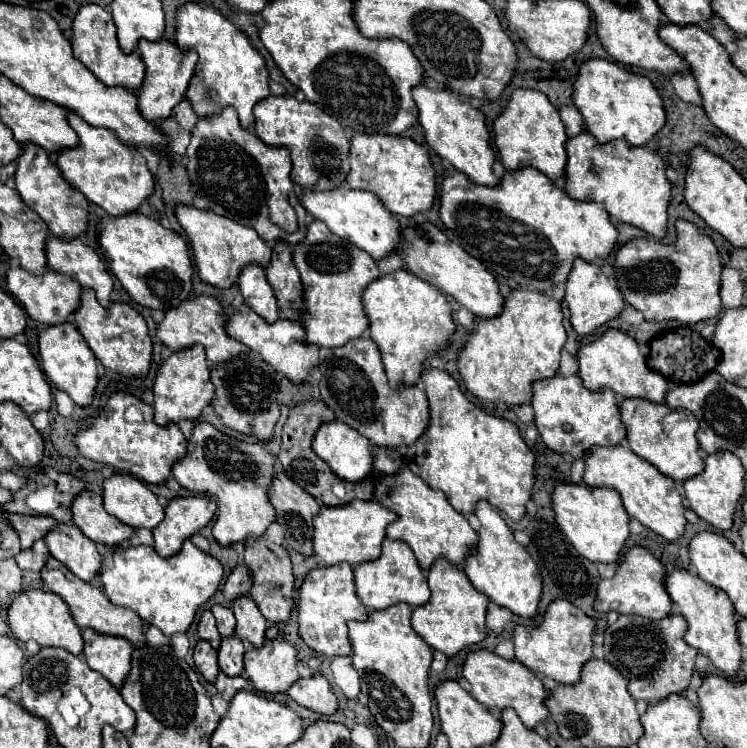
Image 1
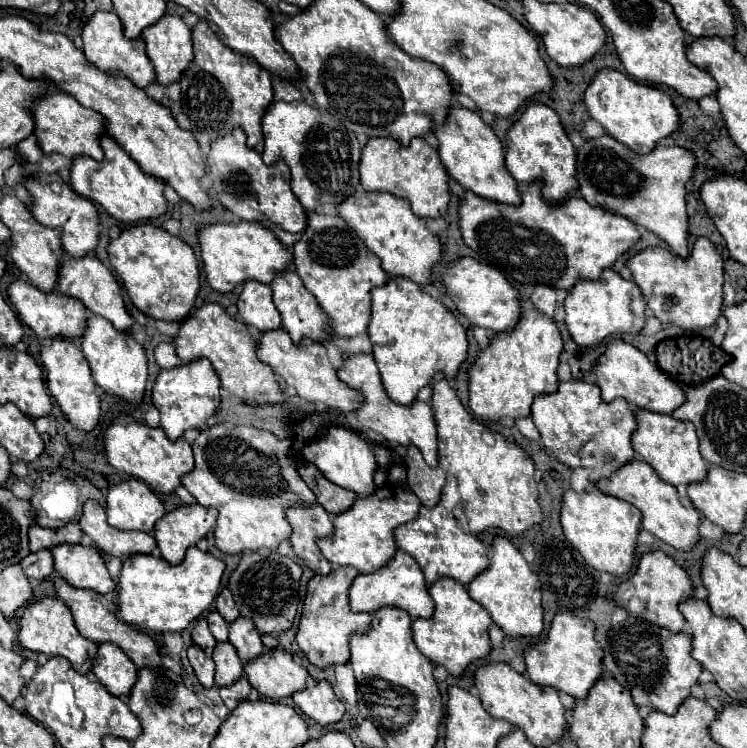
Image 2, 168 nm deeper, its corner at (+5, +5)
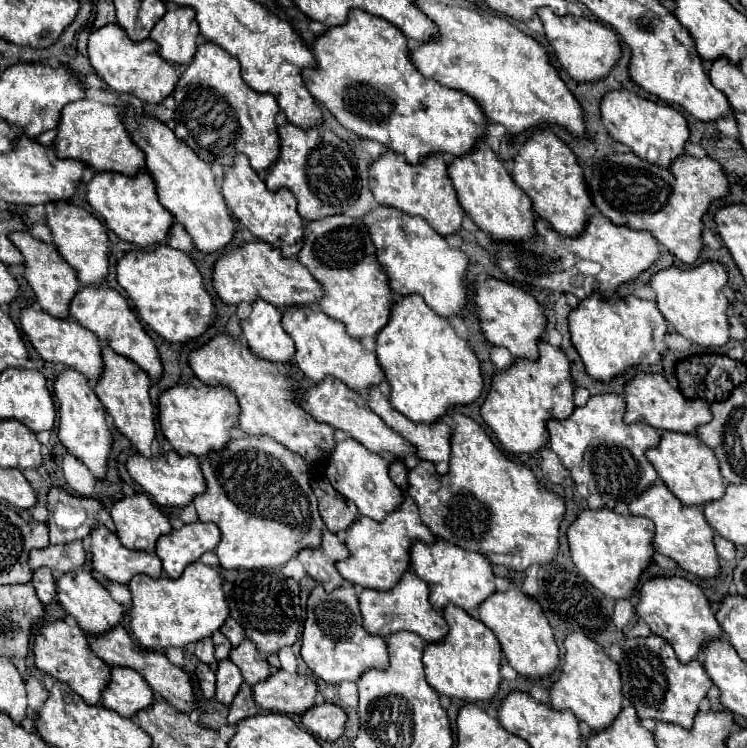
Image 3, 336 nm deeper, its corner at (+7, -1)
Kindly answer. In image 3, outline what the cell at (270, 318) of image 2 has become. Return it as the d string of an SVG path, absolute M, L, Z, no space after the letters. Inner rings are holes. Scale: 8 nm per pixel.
M256 300L252 304L252 314L248 318L244 318L240 322L240 326L242 326L242 336L248 340L248 346L250 346L250 350L256 352L256 356L260 356L264 360L272 360L272 362L282 362L284 366L292 362L294 342L280 326L280 310L276 306L264 302L264 300Z

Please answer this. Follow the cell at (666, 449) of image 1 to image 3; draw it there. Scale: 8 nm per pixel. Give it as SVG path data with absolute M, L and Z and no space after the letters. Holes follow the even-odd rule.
M660 432L660 442L654 448L646 450L646 458L656 468L658 476L664 480L668 490L684 506L702 506L710 500L718 500L726 488L714 452L692 434Z

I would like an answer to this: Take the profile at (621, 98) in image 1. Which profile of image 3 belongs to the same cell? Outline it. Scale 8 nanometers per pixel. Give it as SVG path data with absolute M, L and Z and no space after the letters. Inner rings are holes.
M612 90L600 102L600 116L602 116L602 124L606 126L608 134L614 140L632 148L632 152L638 158L650 164L670 166L674 158L684 154L684 144L690 136L688 124L686 118L670 106L640 98L628 90Z

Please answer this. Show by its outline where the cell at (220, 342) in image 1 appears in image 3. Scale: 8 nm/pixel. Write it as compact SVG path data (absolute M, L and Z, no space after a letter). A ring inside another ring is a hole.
M216 334L200 348L188 354L188 366L204 384L228 386L240 406L240 428L252 436L270 436L288 450L300 454L310 464L320 462L334 448L334 428L316 422L294 402L292 382L280 362L258 358L246 344L236 342L230 334Z

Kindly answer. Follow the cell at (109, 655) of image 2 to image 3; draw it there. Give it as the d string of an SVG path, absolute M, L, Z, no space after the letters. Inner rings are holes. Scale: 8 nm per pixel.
M110 668L110 684L102 690L102 704L120 716L134 716L154 702L152 688L130 668Z

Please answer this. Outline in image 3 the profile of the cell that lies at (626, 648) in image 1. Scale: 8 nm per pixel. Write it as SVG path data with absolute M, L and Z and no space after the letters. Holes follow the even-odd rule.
M660 636L626 638L622 644L622 694L636 708L640 718L652 718L658 722L672 722L684 728L692 726L698 712L698 702L706 696L712 680L698 660L682 664L670 644Z

